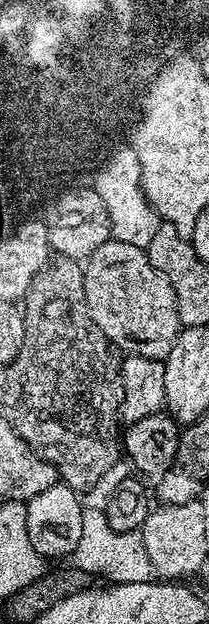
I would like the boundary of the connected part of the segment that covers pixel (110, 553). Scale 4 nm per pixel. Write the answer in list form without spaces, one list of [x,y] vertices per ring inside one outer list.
[[[87,506],[82,513],[82,536],[72,556],[73,566],[87,571],[91,577],[116,583],[149,583],[155,578],[152,561],[148,561],[148,549],[144,549],[141,530],[116,533],[108,525],[108,517],[101,506]]]

